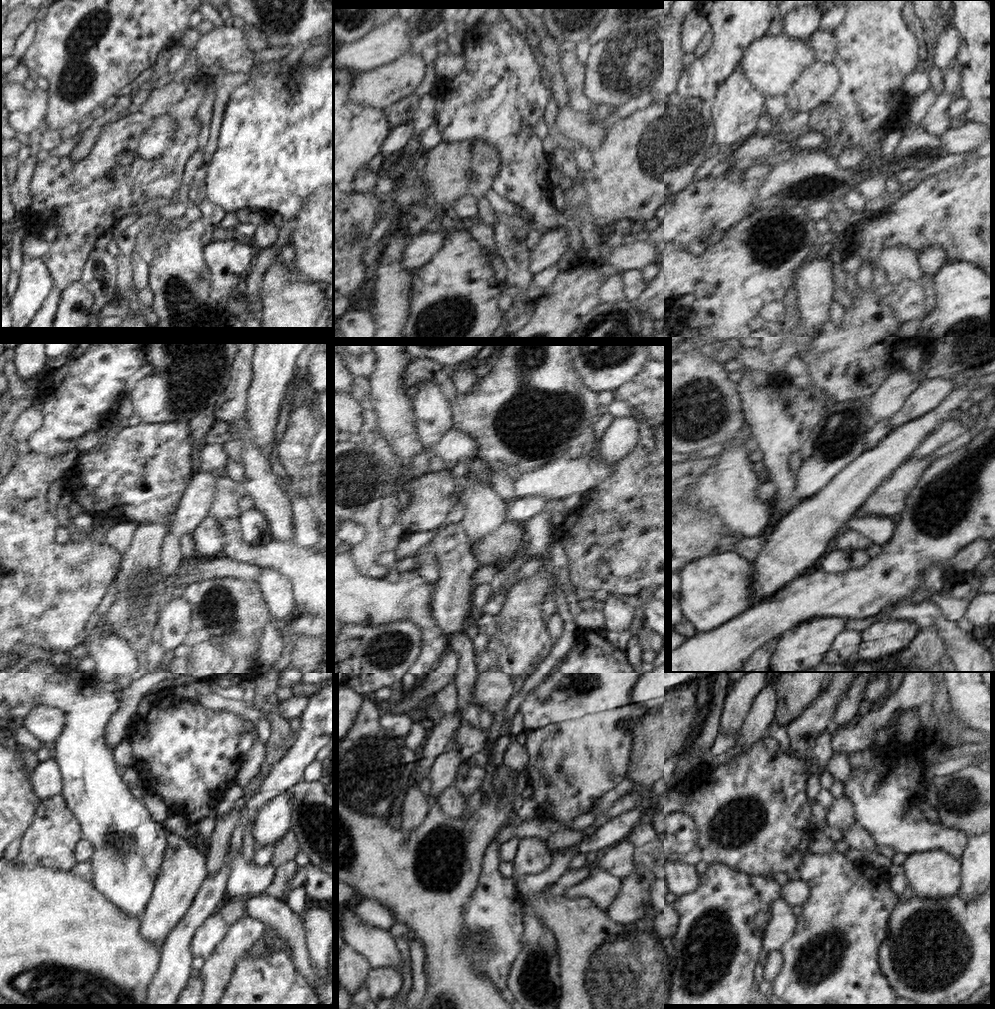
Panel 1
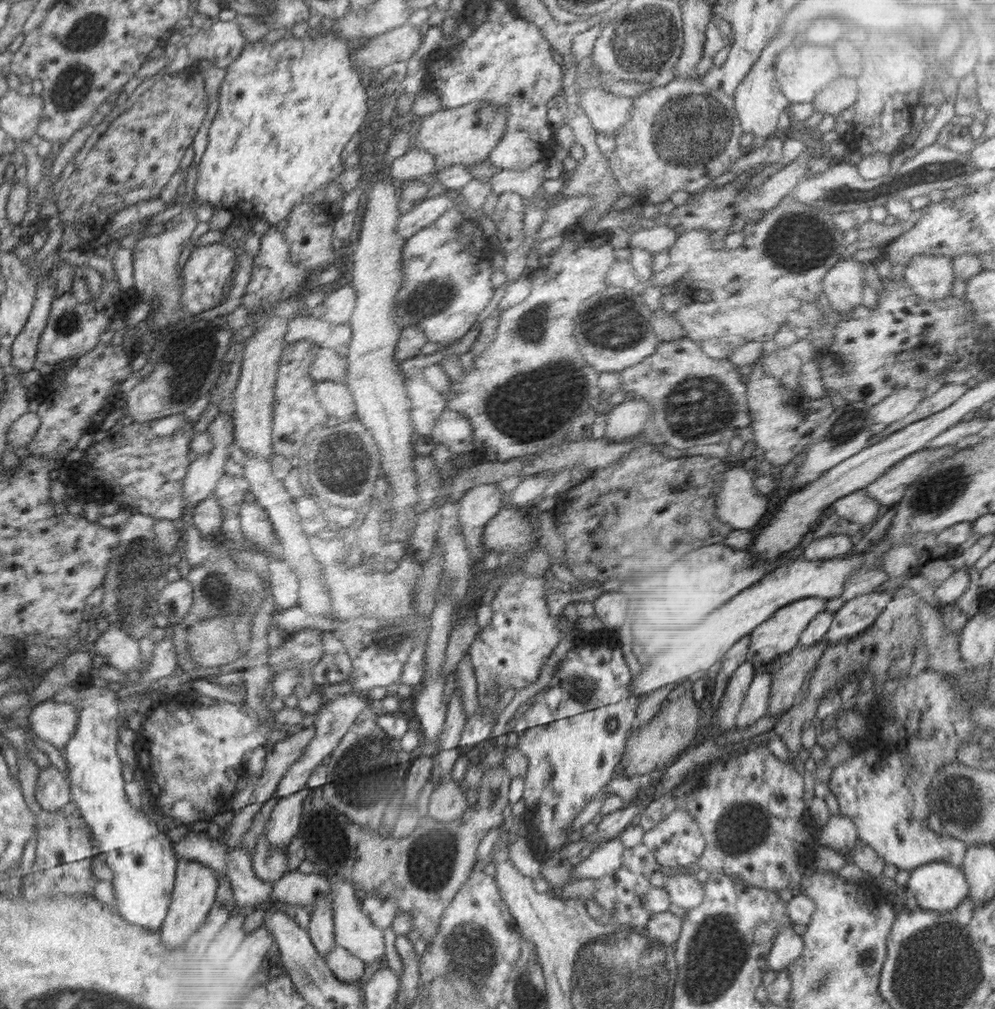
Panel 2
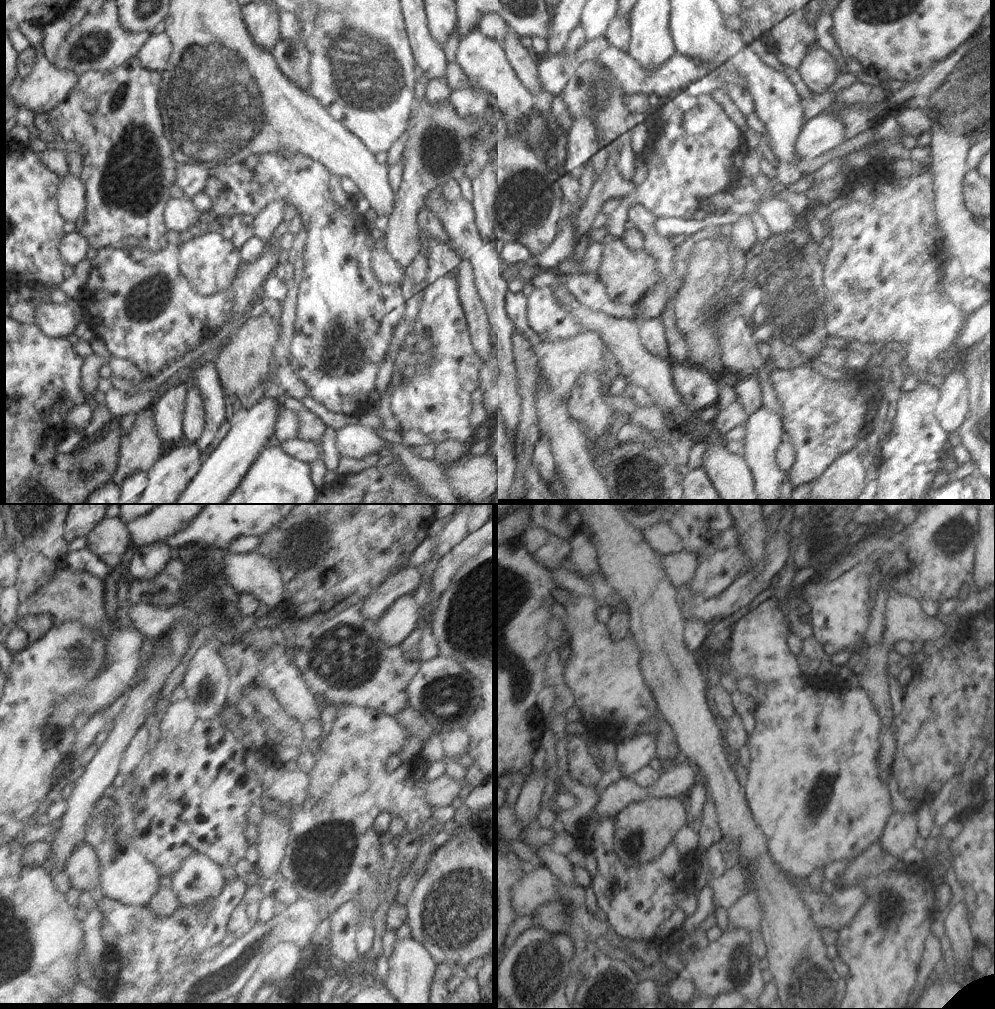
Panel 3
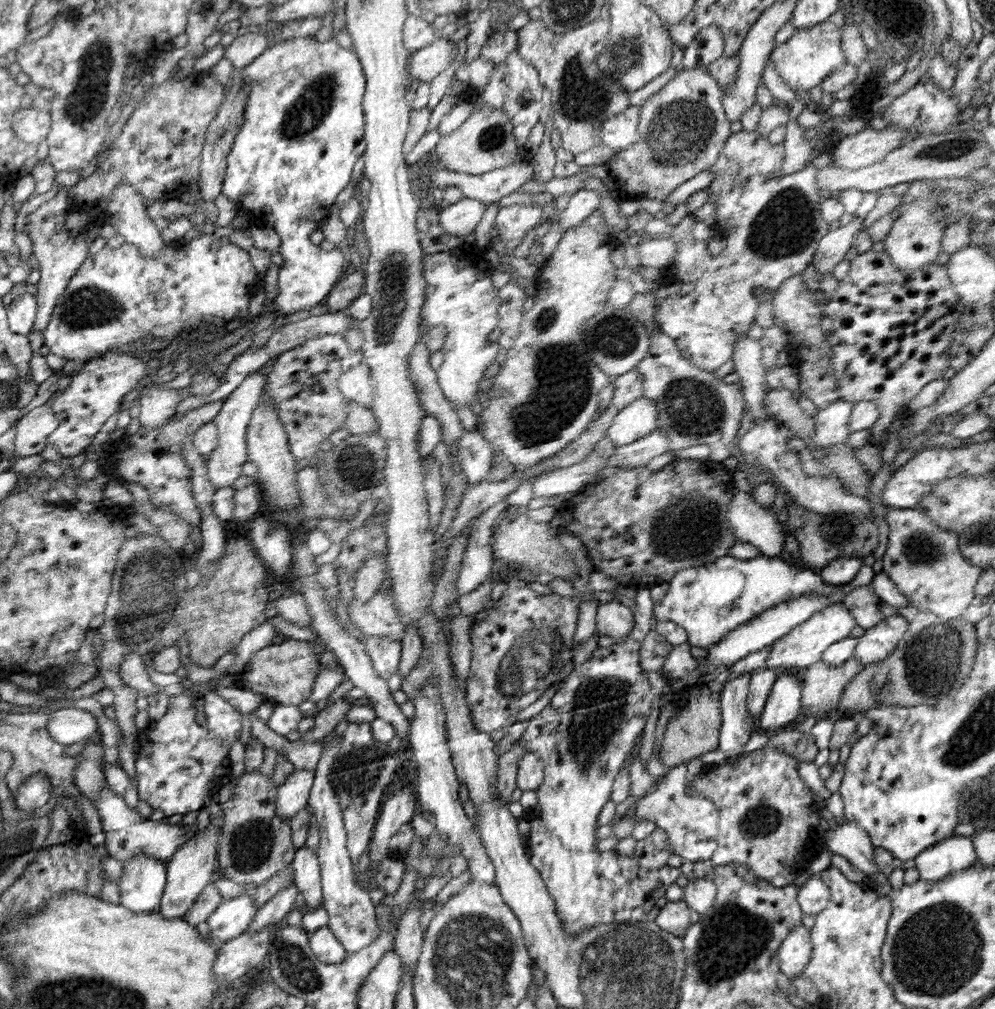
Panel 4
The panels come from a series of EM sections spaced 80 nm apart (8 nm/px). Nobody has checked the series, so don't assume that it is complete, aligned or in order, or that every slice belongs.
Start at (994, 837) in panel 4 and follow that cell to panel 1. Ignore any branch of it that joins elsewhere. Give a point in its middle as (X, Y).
(979, 862)

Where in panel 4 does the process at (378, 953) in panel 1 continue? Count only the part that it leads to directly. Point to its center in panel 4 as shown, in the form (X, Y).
(351, 910)

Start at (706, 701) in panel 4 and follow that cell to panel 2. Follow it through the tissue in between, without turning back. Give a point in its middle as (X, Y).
(667, 736)

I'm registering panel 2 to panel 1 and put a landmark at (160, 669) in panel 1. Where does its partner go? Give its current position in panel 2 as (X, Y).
(164, 653)

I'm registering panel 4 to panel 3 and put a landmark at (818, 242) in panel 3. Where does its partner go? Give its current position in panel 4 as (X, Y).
(101, 627)

